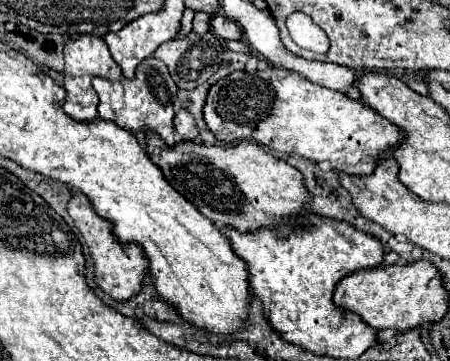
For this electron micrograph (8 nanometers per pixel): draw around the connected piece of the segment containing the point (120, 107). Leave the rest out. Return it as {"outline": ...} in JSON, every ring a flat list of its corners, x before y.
{"outline":[[147,57,137,65,135,79,123,79,119,83,93,79,93,87,99,95,99,117,117,123,119,127,131,133,145,133,147,129,159,135,169,147,175,145,173,141,173,115,177,103,177,85,173,83,167,67,163,61,155,57]]}

